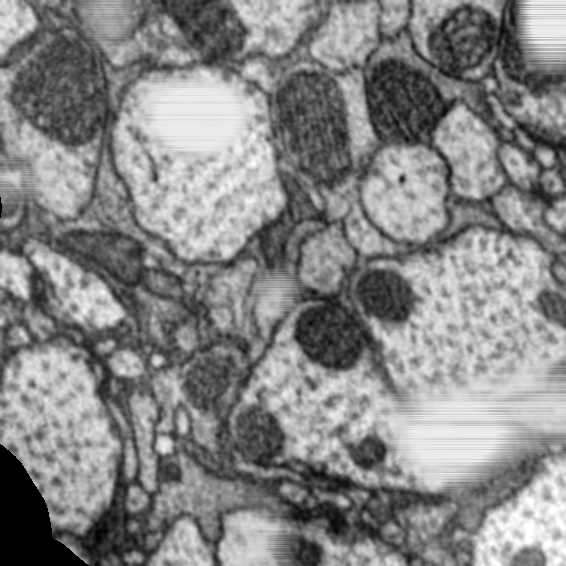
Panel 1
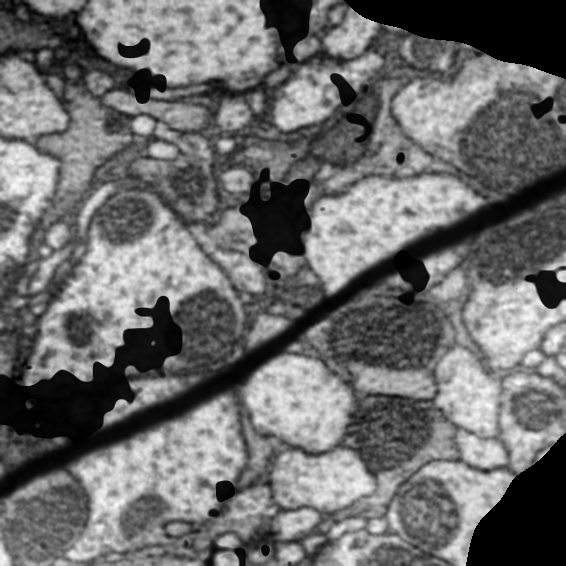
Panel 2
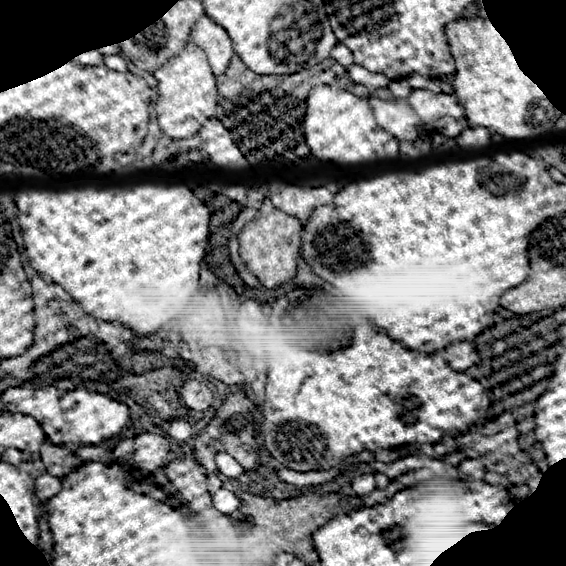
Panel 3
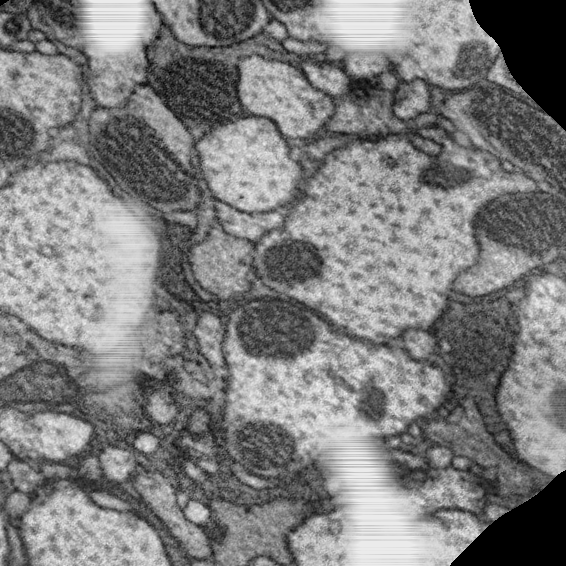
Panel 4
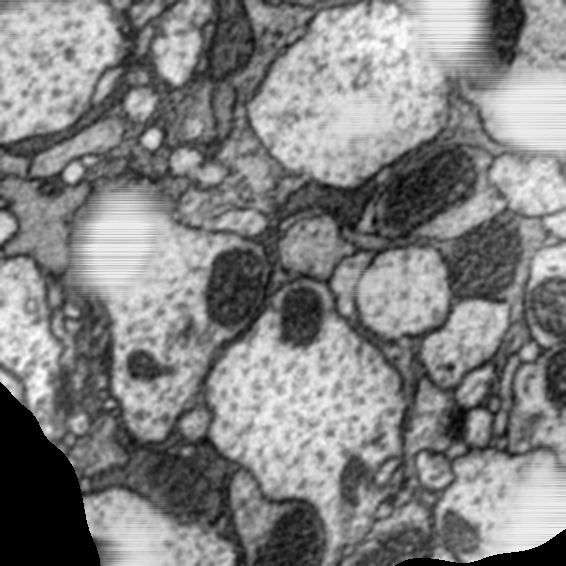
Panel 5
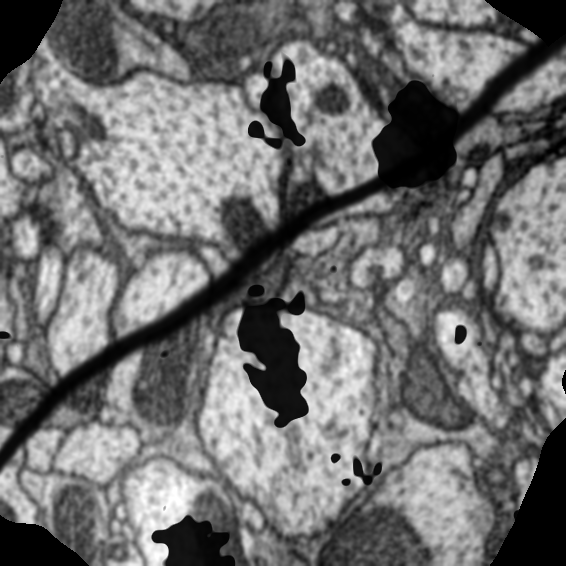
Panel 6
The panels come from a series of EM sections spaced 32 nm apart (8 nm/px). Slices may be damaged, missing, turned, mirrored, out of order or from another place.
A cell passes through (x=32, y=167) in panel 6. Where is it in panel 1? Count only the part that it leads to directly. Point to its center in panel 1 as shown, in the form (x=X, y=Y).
(x=563, y=212)

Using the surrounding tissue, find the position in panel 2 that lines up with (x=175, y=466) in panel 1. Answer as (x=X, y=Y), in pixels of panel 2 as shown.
(x=118, y=131)

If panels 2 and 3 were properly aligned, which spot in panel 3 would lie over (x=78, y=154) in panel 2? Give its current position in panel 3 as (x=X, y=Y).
(x=293, y=524)

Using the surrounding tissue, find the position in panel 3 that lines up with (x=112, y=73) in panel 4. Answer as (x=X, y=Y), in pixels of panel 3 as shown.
(x=179, y=101)

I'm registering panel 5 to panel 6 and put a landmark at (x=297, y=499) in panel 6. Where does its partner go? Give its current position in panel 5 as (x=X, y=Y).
(x=387, y=36)

